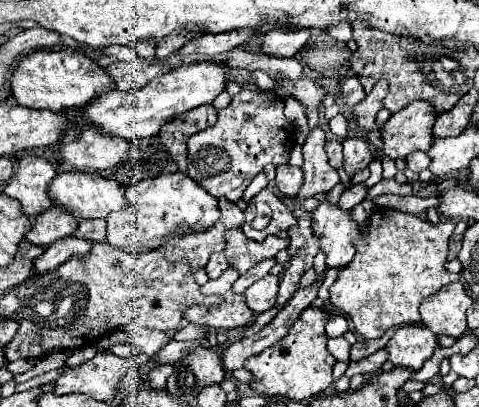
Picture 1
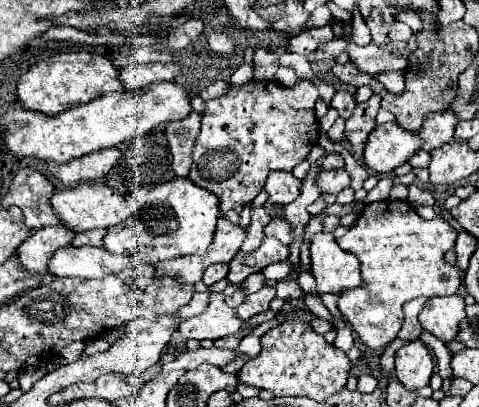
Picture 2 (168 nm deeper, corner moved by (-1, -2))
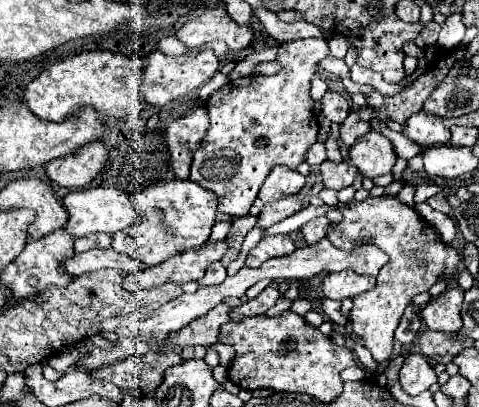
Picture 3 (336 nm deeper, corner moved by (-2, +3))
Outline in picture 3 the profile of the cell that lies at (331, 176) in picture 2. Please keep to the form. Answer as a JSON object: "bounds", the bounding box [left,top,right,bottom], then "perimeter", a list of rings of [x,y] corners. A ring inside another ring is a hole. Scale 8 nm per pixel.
{"bounds":[258,194,302,228],"perimeter":[[[290,194],[290,196],[282,196],[280,200],[272,202],[272,204],[264,204],[262,212],[260,212],[260,220],[258,226],[260,228],[268,228],[292,214],[296,214],[298,210],[302,210],[302,198],[300,194]]]}

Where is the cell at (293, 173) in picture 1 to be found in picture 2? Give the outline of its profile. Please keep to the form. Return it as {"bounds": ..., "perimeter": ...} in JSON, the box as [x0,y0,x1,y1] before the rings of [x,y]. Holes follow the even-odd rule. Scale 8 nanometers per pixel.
{"bounds":[265,171,301,205],"perimeter":[[[271,171],[265,183],[265,191],[269,193],[267,201],[273,205],[289,205],[299,195],[299,185],[301,181],[295,179],[293,173]]]}

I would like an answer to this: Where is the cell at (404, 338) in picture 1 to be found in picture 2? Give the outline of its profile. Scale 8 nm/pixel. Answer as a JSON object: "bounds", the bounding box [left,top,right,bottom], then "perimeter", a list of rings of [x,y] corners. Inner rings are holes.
{"bounds":[395,339,433,391],"perimeter":[[[419,339],[407,343],[397,351],[395,375],[409,391],[417,391],[429,385],[431,373],[433,373],[433,359]]]}

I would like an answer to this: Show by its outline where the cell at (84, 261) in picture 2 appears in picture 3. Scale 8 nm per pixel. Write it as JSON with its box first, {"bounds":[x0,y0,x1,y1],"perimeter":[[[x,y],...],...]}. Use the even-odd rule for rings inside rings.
{"bounds":[64,248,142,278],"perimeter":[[[92,248],[92,250],[70,256],[64,262],[64,268],[72,276],[82,276],[82,274],[102,270],[102,268],[120,268],[125,278],[130,272],[140,272],[142,264],[132,260],[130,256],[118,254],[112,248]]]}

